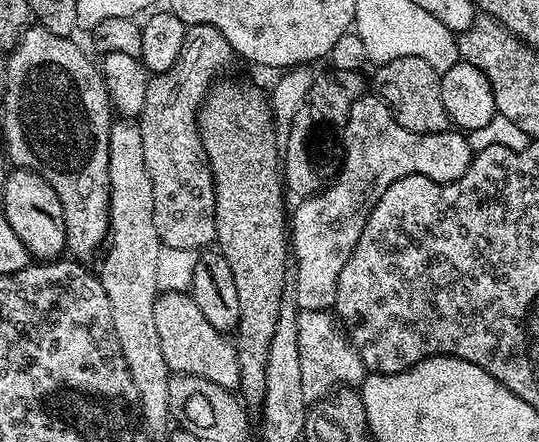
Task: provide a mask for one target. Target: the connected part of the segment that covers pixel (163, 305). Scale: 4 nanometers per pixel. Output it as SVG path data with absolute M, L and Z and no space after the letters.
M162 291L158 295L155 302L155 331L159 333L159 346L163 346L163 358L170 373L207 378L207 382L215 382L215 386L240 389L241 375L236 343L226 333L215 330L211 322L207 322L203 310L195 306L188 291Z

